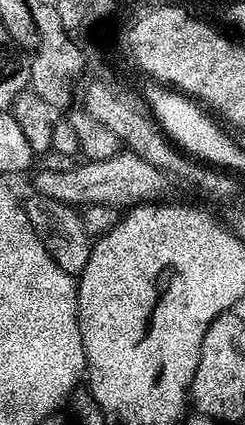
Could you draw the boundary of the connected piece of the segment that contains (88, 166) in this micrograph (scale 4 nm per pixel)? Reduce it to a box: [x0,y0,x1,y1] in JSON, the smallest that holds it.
[35,150,170,210]

